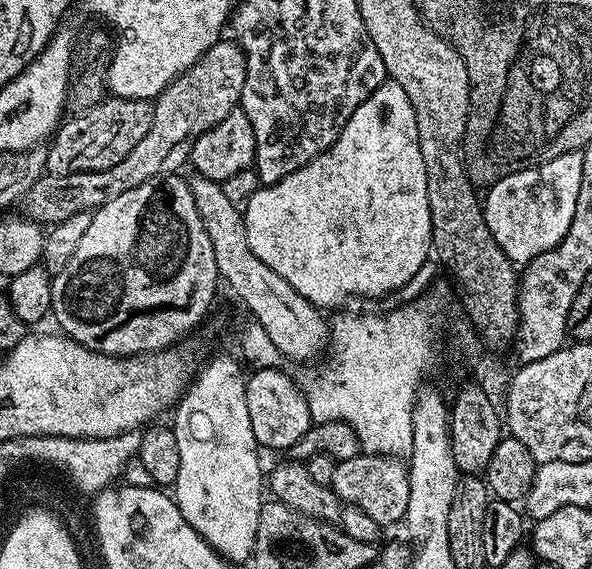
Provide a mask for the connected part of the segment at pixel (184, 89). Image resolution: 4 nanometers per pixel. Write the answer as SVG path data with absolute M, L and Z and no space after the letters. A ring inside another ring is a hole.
M228 38L218 39L215 45L211 45L211 49L207 49L207 53L203 53L203 57L199 57L199 61L195 61L195 65L191 65L182 75L172 79L167 89L163 89L163 93L159 93L157 98L152 100L151 129L147 129L147 137L143 137L143 141L139 141L139 145L135 145L135 149L131 149L131 153L127 153L123 161L102 171L80 171L64 177L41 178L23 200L24 214L34 223L52 225L59 221L67 221L67 217L80 211L93 211L107 201L115 201L115 197L119 197L119 193L127 193L127 189L135 189L147 181L160 179L162 175L178 174L182 170L180 167L189 163L193 140L207 133L207 129L219 125L219 121L223 121L223 117L227 117L227 113L231 113L241 102L243 85L247 81L247 57L240 43Z

